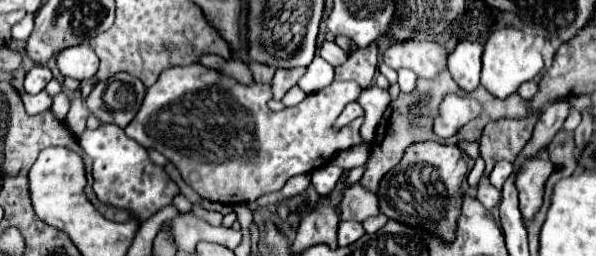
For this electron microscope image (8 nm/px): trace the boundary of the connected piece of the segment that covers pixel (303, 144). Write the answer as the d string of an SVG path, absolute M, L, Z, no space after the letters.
M199 63L187 67L169 67L159 75L157 83L147 89L143 105L135 119L127 125L125 133L135 139L145 149L155 149L165 155L181 173L185 183L193 187L203 199L213 203L253 203L267 193L283 189L283 185L303 173L311 173L331 161L343 149L363 143L361 125L363 119L355 119L343 129L335 129L333 123L341 115L343 107L355 101L361 93L361 87L353 81L333 81L317 93L307 95L299 105L285 107L279 113L273 113L267 107L271 99L271 83L249 83L241 85L227 75L221 75L215 69L207 69Z

